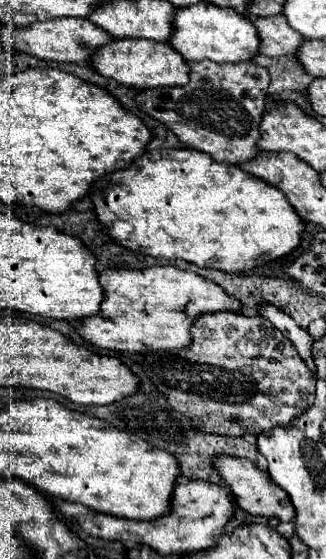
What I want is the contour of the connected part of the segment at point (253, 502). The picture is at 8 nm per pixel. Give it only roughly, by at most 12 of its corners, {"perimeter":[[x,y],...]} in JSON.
{"perimeter":[[213,457],[249,515],[293,521],[289,495],[253,461]]}

